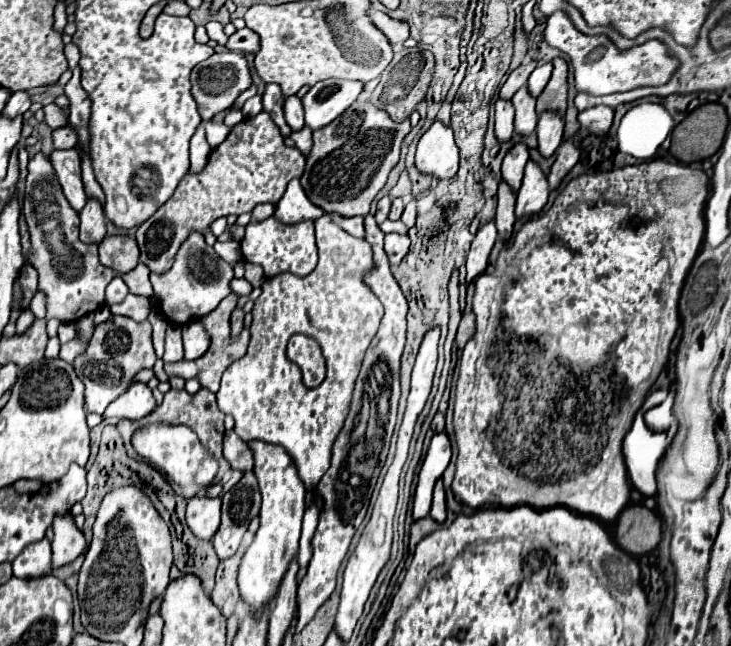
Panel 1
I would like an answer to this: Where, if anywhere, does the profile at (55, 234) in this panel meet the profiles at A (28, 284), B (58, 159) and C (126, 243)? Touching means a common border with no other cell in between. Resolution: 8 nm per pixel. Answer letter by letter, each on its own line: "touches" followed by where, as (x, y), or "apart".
A: touches (36, 272)
B: touches (61, 186)
C: touches (103, 264)

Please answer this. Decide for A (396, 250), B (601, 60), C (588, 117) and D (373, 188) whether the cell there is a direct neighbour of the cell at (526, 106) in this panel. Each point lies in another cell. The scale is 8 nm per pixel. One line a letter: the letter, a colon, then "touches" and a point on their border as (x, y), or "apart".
A: apart
B: apart
C: apart
D: apart

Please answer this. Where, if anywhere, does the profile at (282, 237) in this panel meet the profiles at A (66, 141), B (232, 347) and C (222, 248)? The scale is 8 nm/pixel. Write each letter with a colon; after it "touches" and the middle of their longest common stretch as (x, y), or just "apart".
A: apart
B: apart
C: touches (240, 250)

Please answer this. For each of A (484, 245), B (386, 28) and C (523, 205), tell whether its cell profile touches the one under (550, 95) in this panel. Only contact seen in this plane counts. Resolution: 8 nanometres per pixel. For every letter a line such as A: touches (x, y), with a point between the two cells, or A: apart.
A: apart
B: apart
C: apart

